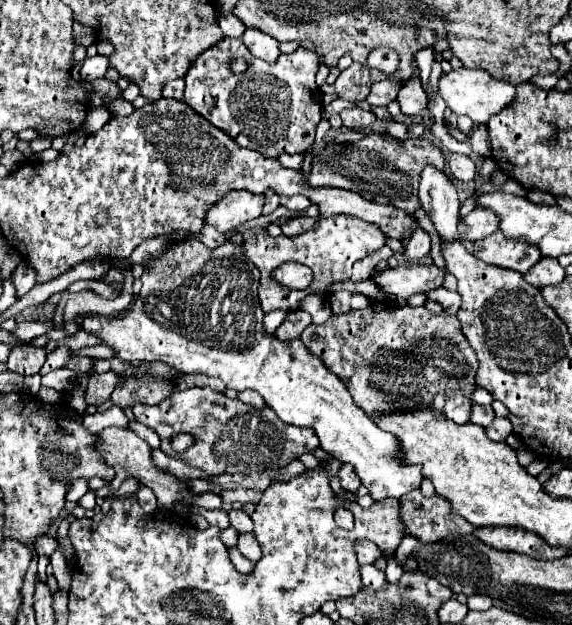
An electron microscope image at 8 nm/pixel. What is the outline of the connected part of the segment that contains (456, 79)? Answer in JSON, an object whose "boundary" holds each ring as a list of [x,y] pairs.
{"boundary":[[[463,67],[459,71],[451,71],[447,75],[441,75],[439,95],[445,99],[445,103],[449,105],[449,109],[455,115],[467,115],[475,121],[475,125],[487,125],[487,119],[491,115],[497,115],[499,111],[503,111],[505,107],[509,107],[515,101],[515,85],[505,83],[505,81],[497,81],[483,69],[471,71],[471,69]]]}

